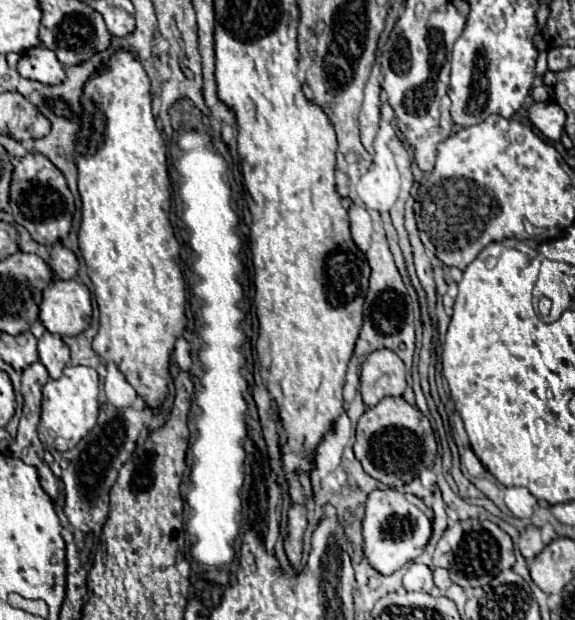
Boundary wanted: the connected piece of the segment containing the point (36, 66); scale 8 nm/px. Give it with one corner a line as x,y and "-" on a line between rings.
45,45
27,49
17,63
17,71
21,77
39,81
43,85
57,85
65,77
63,65
59,65
55,53

